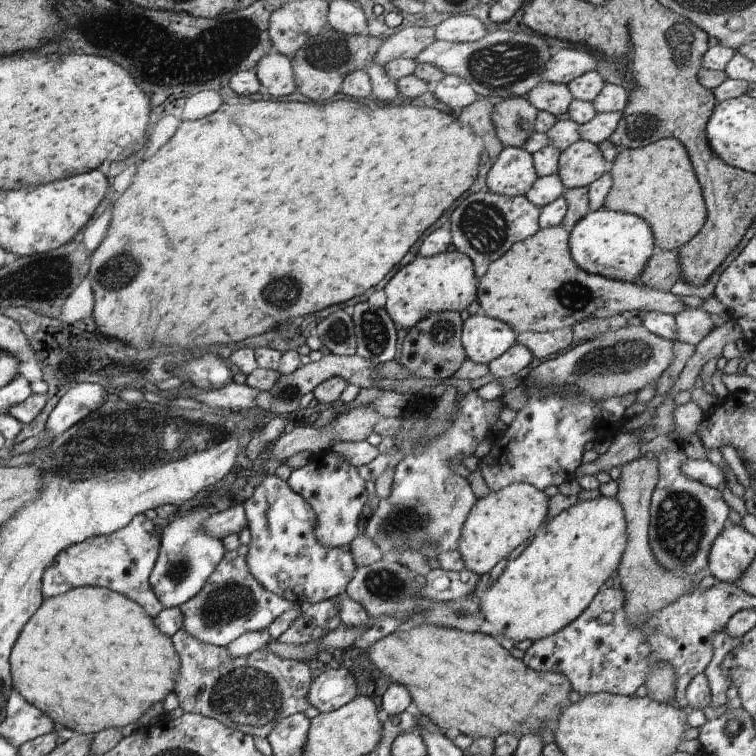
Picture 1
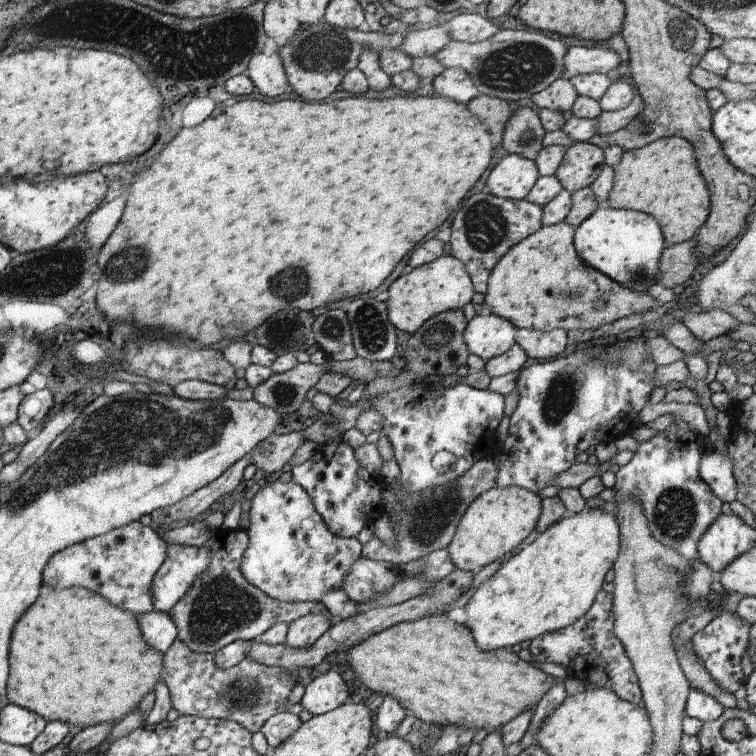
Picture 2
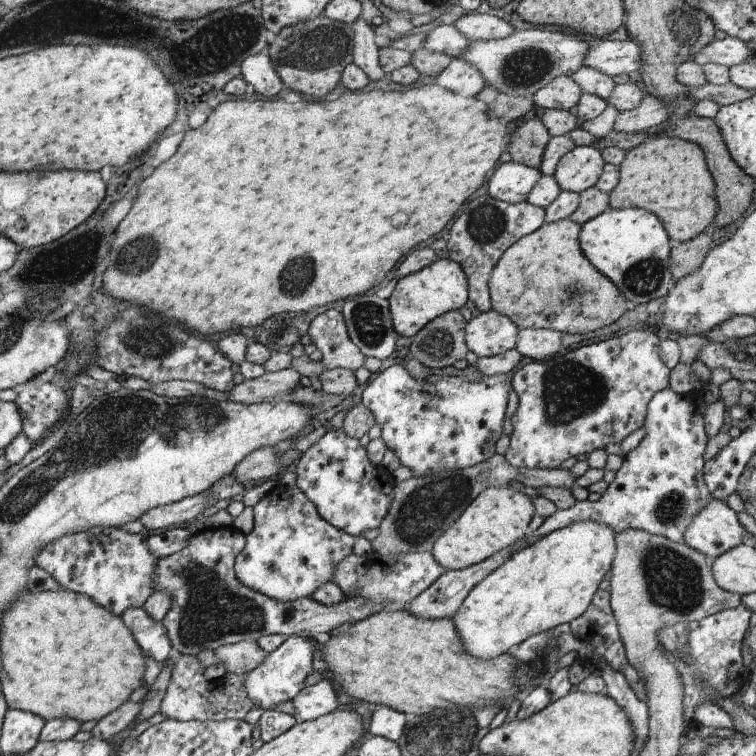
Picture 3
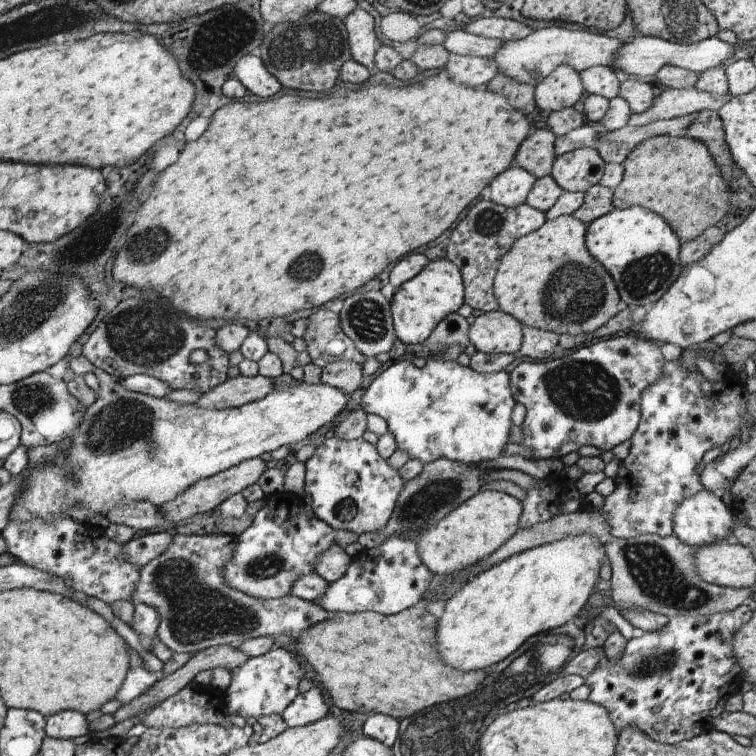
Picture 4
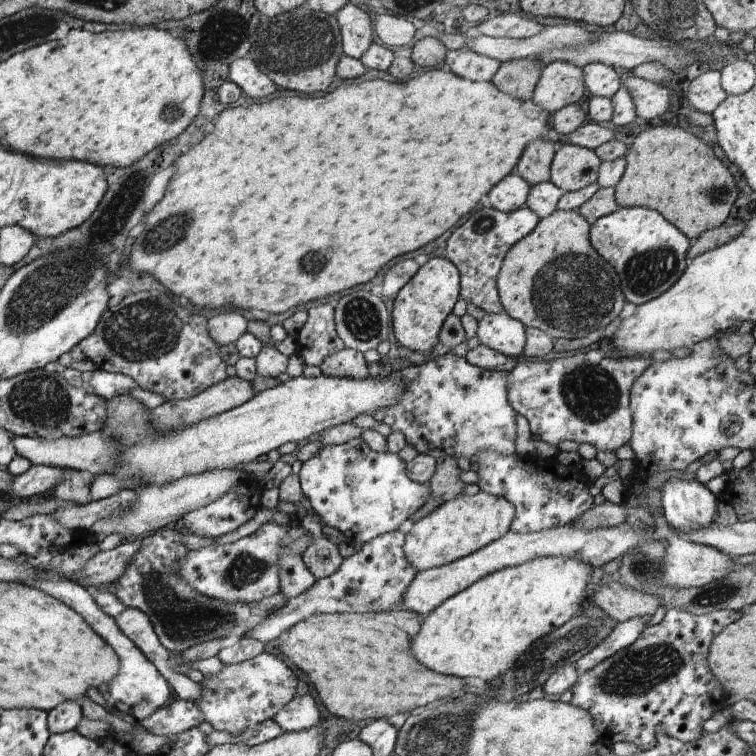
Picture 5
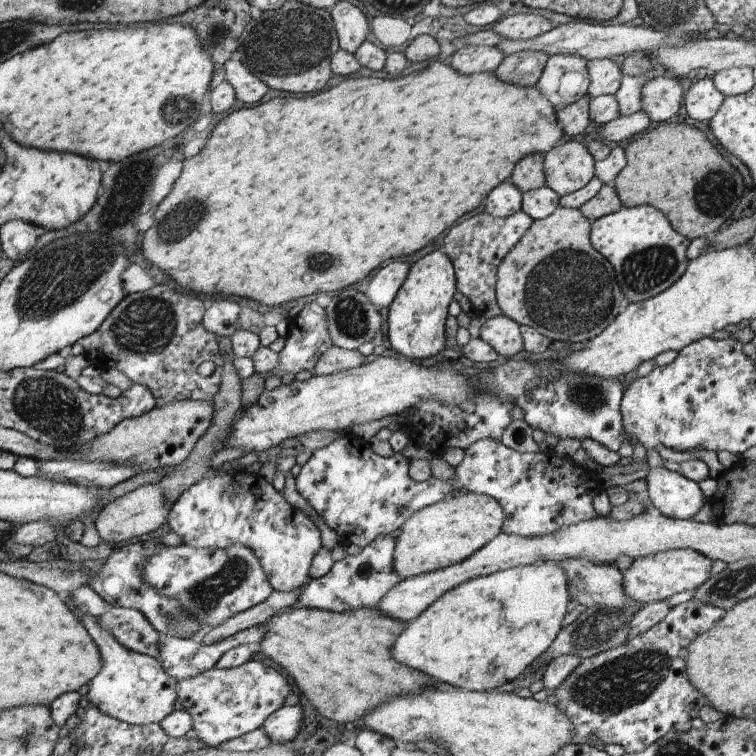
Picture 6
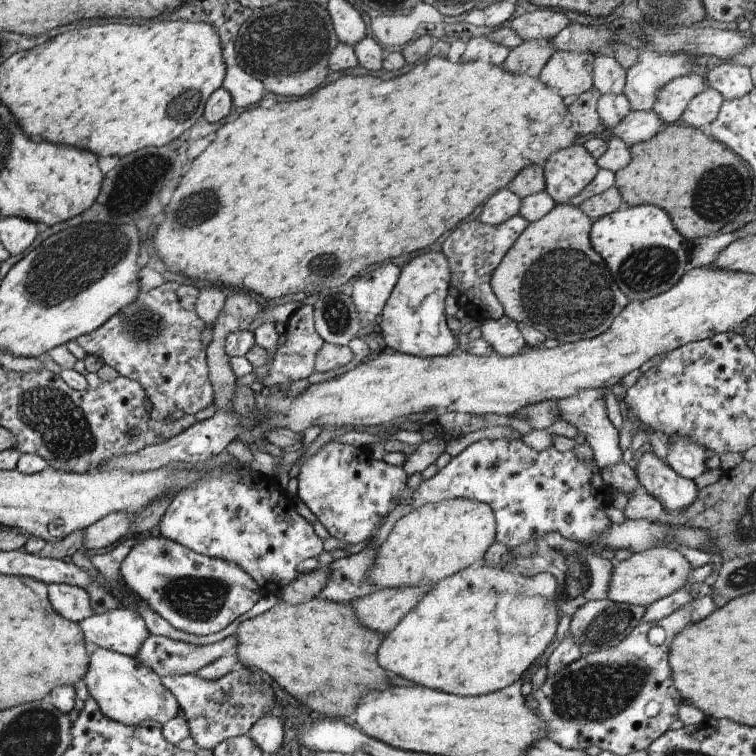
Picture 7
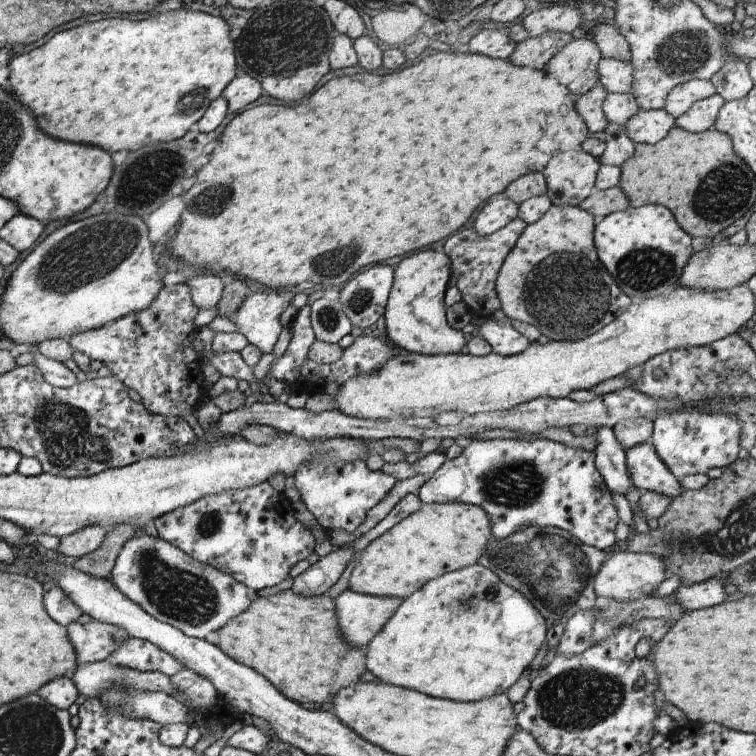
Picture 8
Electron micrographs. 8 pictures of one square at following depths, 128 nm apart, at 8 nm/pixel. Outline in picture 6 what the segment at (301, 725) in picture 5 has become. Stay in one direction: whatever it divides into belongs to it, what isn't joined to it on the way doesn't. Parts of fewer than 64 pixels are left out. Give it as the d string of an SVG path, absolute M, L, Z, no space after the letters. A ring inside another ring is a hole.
M281 706L265 718L261 728L267 733L271 743L287 743L297 736L302 720L301 706Z

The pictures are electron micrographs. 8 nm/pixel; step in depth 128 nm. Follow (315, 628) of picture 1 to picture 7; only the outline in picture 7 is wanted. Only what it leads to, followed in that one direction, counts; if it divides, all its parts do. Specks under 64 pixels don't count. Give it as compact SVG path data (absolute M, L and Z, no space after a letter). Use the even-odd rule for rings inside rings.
M241 664L216 679L204 679L197 675L175 675L160 679L188 721L190 737L197 748L205 750L214 749L225 739L246 735L253 723L275 705L273 690L264 685L251 668Z

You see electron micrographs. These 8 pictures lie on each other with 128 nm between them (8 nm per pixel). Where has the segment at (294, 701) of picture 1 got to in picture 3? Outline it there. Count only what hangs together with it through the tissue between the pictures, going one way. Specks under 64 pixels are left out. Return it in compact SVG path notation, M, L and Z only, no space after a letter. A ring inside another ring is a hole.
M179 653L178 656L168 657L163 666L167 666L171 672L159 711L165 714L166 719L178 721L243 719L245 713L254 708L254 704L249 700L244 689L244 680L247 673L230 673L227 671L220 678L221 702L219 702L219 696L213 694L213 686L207 682L207 678L203 678L203 667L196 656ZM181 674L201 674L201 676L191 680L189 676L181 676ZM225 692L229 692L229 698L225 698L227 696Z

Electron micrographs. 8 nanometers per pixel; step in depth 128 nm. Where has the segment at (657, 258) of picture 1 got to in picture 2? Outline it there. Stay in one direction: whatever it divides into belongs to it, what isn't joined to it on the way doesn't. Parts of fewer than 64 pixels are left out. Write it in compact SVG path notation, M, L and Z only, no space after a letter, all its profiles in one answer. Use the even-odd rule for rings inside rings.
M694 240L685 241L664 247L659 257L659 280L664 288L671 288L687 280L692 274L698 272L699 260L692 251Z

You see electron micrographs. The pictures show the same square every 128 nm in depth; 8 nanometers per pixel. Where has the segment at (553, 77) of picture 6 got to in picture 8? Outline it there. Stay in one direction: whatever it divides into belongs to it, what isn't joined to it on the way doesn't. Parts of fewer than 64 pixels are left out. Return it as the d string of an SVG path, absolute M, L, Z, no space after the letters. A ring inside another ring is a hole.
M575 34L559 52L548 60L543 70L557 76L557 82L570 92L583 94L598 82L597 63L601 58L596 44Z

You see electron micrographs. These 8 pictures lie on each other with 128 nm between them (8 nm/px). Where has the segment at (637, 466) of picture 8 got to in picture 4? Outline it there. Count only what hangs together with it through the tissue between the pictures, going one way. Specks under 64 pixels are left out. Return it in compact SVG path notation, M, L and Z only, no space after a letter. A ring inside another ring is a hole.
M706 489L685 497L674 509L672 532L681 542L692 547L702 547L713 543L725 542L732 536L733 530L733 510L725 507L720 497L716 497Z

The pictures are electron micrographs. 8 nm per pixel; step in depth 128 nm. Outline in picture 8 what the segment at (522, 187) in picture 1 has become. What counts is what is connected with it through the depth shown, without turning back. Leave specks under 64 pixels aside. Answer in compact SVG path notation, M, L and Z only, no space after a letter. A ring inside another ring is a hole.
M505 194L493 196L485 208L475 216L473 228L479 236L487 236L501 227L504 227L510 220L519 215L519 206L509 200Z

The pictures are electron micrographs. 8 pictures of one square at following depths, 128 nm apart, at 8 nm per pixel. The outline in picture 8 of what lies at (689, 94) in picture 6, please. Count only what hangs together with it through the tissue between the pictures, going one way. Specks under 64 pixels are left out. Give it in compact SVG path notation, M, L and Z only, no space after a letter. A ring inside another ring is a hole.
M717 93L694 102L681 116L674 120L674 126L689 131L690 133L698 133L707 130L709 126L713 126L716 121L717 113L724 100Z

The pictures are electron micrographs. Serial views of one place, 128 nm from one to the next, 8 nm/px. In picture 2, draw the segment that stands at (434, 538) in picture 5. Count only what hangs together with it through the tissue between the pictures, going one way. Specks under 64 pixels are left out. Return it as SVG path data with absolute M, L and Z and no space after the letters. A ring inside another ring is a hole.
M517 484L493 487L481 493L465 509L454 535L446 546L455 568L475 573L497 558L505 556L533 530L540 513L542 500L537 493Z

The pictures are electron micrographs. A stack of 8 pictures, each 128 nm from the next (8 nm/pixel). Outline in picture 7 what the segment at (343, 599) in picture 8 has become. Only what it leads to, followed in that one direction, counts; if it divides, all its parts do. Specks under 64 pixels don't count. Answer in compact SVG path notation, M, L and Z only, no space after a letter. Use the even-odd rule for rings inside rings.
M420 584L401 588L379 589L353 601L356 617L370 631L386 635L433 586Z

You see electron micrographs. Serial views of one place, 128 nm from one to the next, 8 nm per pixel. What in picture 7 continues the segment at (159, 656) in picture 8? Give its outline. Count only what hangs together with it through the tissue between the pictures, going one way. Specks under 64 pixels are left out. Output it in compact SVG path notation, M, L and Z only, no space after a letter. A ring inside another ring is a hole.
M149 635L147 639L141 643L135 658L143 664L149 665L160 677L175 675L195 675L200 668L207 667L215 659L219 659L229 652L236 650L236 636L230 635L220 641L194 645L183 641L173 640L162 635Z

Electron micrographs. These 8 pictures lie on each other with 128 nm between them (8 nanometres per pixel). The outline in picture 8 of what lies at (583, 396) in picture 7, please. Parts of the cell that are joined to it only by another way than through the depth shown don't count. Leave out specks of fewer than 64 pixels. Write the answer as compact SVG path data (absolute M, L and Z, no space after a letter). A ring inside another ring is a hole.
M599 425L595 432L594 465L607 488L623 495L632 486L627 472L624 448L614 437L612 427Z

